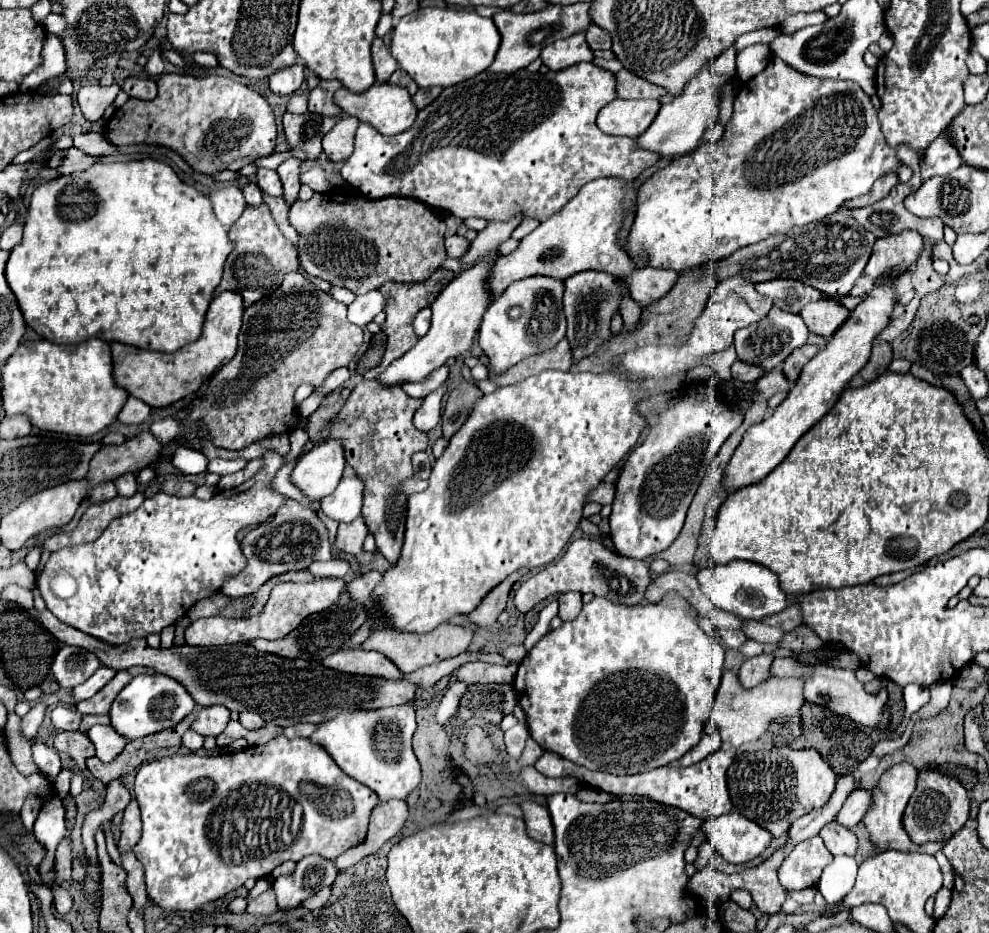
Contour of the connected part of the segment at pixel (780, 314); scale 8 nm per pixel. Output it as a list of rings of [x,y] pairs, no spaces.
[[[774,305],[770,313],[764,317],[764,321],[758,321],[756,325],[750,325],[748,329],[740,329],[740,333],[736,333],[734,347],[736,347],[738,359],[754,365],[762,365],[764,369],[770,371],[778,367],[784,361],[784,357],[788,357],[794,349],[802,347],[806,339],[808,339],[808,327],[804,325],[802,317]]]

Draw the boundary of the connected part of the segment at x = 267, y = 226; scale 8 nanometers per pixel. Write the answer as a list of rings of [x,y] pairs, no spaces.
[[[266,205],[246,207],[242,217],[228,231],[230,241],[234,243],[234,251],[228,255],[224,277],[216,287],[216,295],[222,291],[236,291],[244,297],[244,307],[256,303],[266,297],[274,289],[280,287],[282,279],[290,271],[298,271],[298,253],[296,247],[280,233]]]

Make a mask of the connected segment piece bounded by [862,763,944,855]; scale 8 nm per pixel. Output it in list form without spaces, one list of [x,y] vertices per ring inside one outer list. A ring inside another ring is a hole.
[[[898,763],[892,765],[888,771],[882,773],[880,781],[870,789],[872,793],[872,805],[868,807],[866,815],[864,815],[864,825],[872,837],[872,843],[882,849],[898,849],[898,851],[920,851],[920,853],[932,853],[936,855],[938,851],[942,851],[944,843],[924,843],[924,845],[916,845],[910,841],[910,837],[904,833],[902,827],[902,813],[906,809],[906,803],[910,799],[910,795],[916,789],[916,777],[918,777],[918,769],[912,763]]]

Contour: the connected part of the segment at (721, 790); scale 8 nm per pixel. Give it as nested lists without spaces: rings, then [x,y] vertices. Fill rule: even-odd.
[[[722,745],[716,753],[712,753],[710,757],[702,759],[696,765],[684,767],[684,769],[672,769],[672,767],[658,767],[652,769],[648,773],[642,775],[610,775],[610,773],[602,773],[602,771],[590,771],[584,767],[578,767],[576,763],[558,757],[556,753],[544,753],[538,763],[536,769],[546,775],[546,777],[564,777],[564,775],[572,775],[578,781],[582,781],[586,787],[594,787],[594,789],[602,789],[614,795],[646,795],[652,801],[670,805],[670,807],[678,807],[702,821],[712,819],[712,817],[720,817],[724,813],[728,813],[732,809],[730,803],[730,795],[726,789],[726,769],[730,767],[730,763],[734,761],[734,753],[736,749],[730,745]]]

